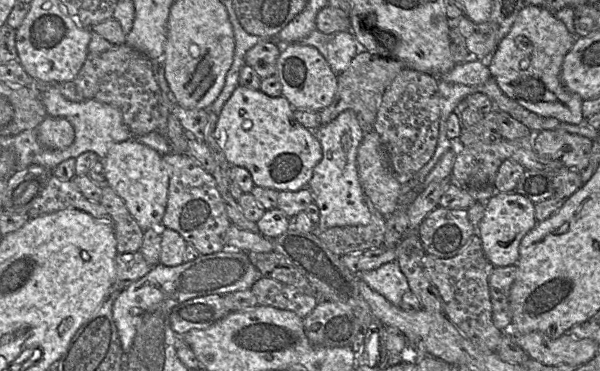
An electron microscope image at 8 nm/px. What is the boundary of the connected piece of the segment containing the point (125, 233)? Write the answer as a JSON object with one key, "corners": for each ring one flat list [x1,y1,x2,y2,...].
{"corners":[[102,185,100,204,112,218,117,252,138,251,142,245,144,231,130,214,122,198,109,185]]}

